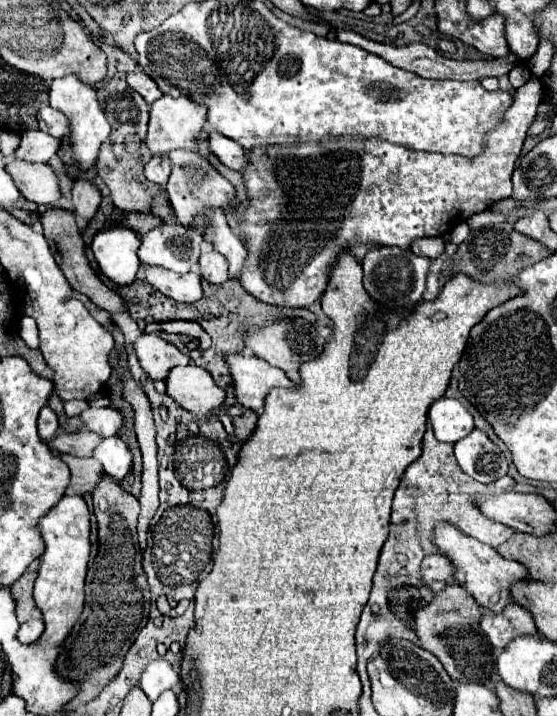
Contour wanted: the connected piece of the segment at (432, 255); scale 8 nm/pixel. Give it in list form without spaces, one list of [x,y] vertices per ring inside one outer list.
[[[422,237],[412,243],[412,253],[428,259],[438,259],[444,253],[444,239],[442,237]]]

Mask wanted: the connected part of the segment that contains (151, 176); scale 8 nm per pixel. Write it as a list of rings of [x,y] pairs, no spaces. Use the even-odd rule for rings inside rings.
[[[154,155],[144,167],[144,175],[148,181],[164,187],[170,177],[170,161],[164,155]]]

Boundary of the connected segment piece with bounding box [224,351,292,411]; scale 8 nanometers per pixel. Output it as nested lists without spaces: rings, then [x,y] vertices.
[[[250,351],[226,353],[224,361],[232,375],[236,399],[248,409],[262,411],[262,403],[270,387],[292,387],[292,381],[282,369],[272,367]]]

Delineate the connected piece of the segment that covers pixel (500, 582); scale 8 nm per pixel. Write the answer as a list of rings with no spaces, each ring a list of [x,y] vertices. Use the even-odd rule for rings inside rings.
[[[438,521],[434,525],[432,533],[434,533],[432,543],[438,547],[438,551],[444,557],[448,557],[448,561],[454,567],[454,581],[460,587],[464,587],[474,597],[474,601],[478,605],[482,605],[484,609],[488,609],[492,613],[502,611],[502,607],[506,607],[506,603],[510,601],[510,583],[528,577],[528,571],[524,565],[518,565],[516,561],[504,559],[502,555],[498,555],[498,551],[494,547],[472,539],[470,535],[462,533],[452,523]]]

